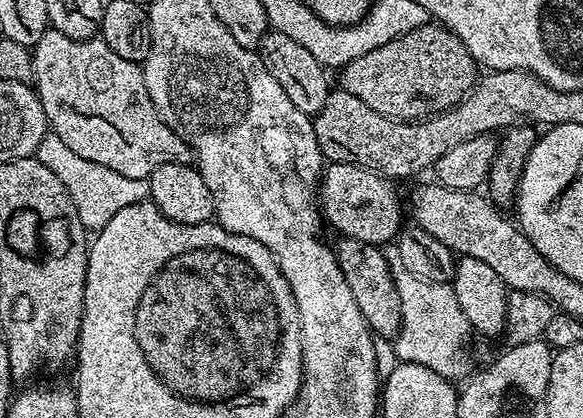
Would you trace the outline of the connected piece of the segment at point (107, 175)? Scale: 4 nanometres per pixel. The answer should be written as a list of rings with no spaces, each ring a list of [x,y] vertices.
[[[55,133],[46,134],[35,156],[45,168],[58,176],[69,198],[75,204],[82,226],[88,231],[100,230],[106,226],[112,216],[115,216],[116,212],[121,212],[123,208],[130,207],[131,204],[148,199],[148,179],[121,176],[119,172],[114,172],[111,168],[104,168],[101,164],[83,160],[81,156],[76,156],[75,152],[72,152],[71,148],[68,148],[67,144],[64,144]]]

